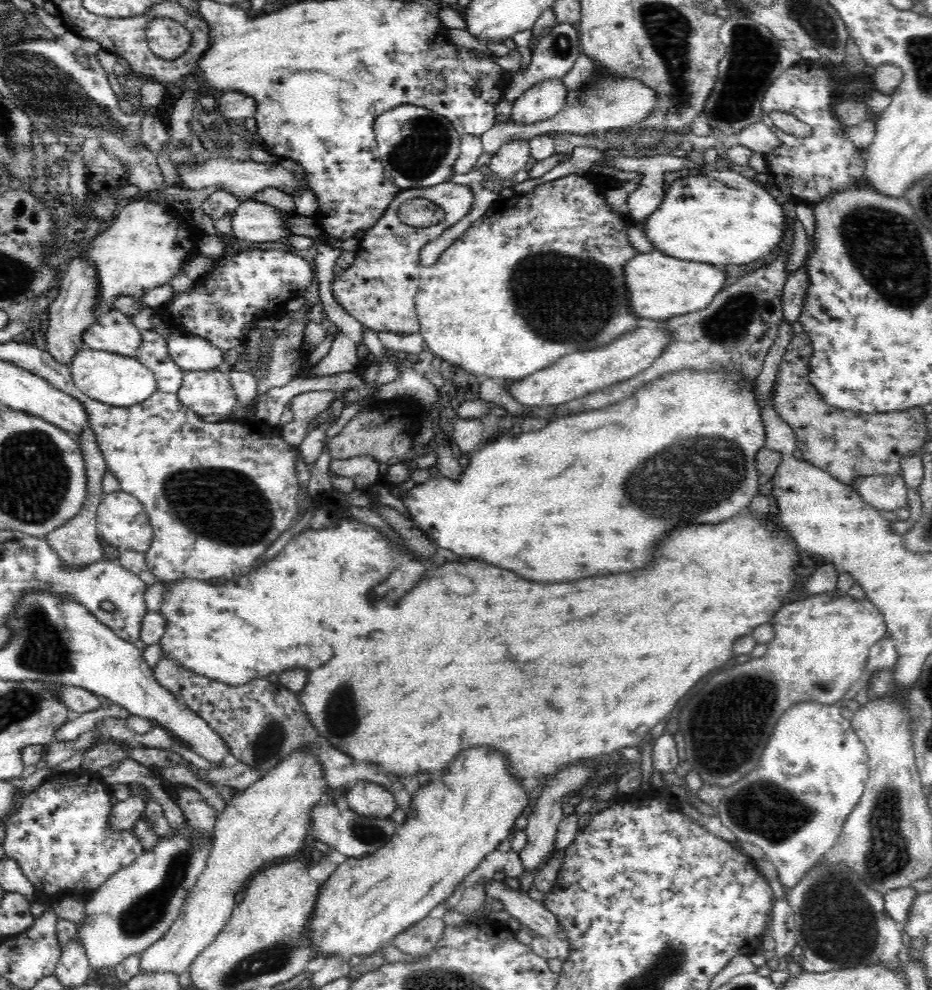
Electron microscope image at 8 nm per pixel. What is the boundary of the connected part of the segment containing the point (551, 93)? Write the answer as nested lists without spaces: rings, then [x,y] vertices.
[[[544,80],[534,84],[520,98],[511,102],[509,120],[514,124],[534,124],[558,114],[565,103],[562,80]]]

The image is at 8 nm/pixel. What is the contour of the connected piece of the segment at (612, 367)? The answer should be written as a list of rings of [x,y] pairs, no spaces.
[[[648,320],[641,323],[636,330],[616,338],[610,344],[562,356],[562,359],[557,360],[548,368],[519,379],[509,388],[509,393],[516,402],[520,402],[524,406],[544,407],[564,404],[611,384],[619,383],[631,376],[636,376],[648,368],[657,356],[660,356],[670,341],[667,330],[663,330],[655,320]]]

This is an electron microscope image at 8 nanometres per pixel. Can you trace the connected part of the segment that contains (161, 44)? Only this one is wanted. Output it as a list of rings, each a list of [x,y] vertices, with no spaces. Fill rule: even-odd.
[[[148,24],[148,44],[150,44],[150,51],[154,55],[168,59],[178,58],[186,52],[188,45],[190,44],[190,34],[186,30],[176,30],[176,26],[152,26]],[[152,30],[158,30],[158,38],[170,38],[170,40],[154,40],[154,32]]]

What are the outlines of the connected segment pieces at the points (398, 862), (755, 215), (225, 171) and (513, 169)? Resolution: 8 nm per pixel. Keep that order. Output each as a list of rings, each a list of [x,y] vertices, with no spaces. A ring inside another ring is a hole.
[[[488,748],[462,752],[442,776],[438,773],[434,776],[412,796],[405,821],[396,828],[386,846],[364,858],[346,857],[322,882],[312,920],[307,926],[309,942],[318,950],[316,956],[368,956],[379,950],[381,943],[391,941],[412,924],[439,913],[460,882],[506,840],[514,821],[528,806],[528,792],[522,788],[522,779],[510,778],[504,758]]]
[[[718,166],[706,175],[674,181],[662,204],[644,221],[644,233],[654,249],[684,260],[718,267],[748,264],[770,254],[786,234],[785,203],[770,186]]]
[[[212,158],[204,162],[180,162],[176,172],[184,187],[191,190],[202,190],[210,186],[232,193],[240,203],[250,201],[256,193],[265,188],[276,188],[291,195],[302,186],[305,177],[286,170],[282,165],[266,165],[253,161],[241,162],[240,160],[226,158]]]
[[[510,140],[495,152],[490,162],[490,170],[495,177],[510,181],[524,169],[530,156],[531,148],[528,140]]]

